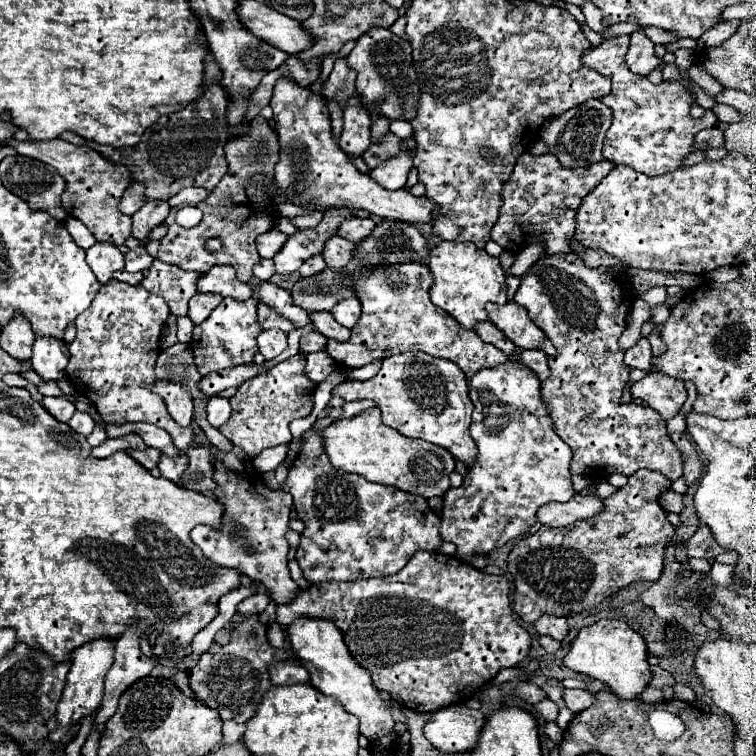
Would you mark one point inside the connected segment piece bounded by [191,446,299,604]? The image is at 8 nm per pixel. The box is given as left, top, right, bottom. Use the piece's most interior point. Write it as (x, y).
(252, 539)

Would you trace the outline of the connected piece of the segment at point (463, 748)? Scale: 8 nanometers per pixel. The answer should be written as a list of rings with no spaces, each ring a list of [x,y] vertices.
[[[455,704],[455,706],[447,706],[447,708],[433,712],[431,720],[425,724],[423,730],[425,730],[425,738],[433,744],[433,748],[437,748],[439,752],[457,754],[457,752],[469,752],[471,748],[477,746],[483,724],[485,724],[485,718],[481,710],[471,710],[471,708]]]

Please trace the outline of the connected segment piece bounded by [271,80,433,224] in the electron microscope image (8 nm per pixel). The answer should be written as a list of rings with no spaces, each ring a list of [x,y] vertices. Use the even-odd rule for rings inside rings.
[[[279,80],[271,98],[275,130],[279,136],[279,162],[275,164],[275,184],[283,196],[303,210],[355,208],[367,210],[381,218],[401,222],[427,222],[433,216],[433,202],[417,198],[409,190],[385,190],[369,174],[361,174],[349,156],[333,140],[331,120],[321,96],[309,88],[301,88],[291,80]]]

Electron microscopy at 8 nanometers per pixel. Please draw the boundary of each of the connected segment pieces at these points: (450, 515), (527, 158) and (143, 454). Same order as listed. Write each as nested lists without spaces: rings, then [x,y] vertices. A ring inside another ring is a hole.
[[[519,362],[503,364],[501,368],[487,368],[477,372],[469,380],[469,398],[473,402],[473,422],[471,438],[477,444],[477,460],[469,466],[465,480],[459,488],[449,488],[443,496],[443,518],[441,518],[441,538],[457,546],[455,556],[461,560],[471,560],[473,554],[487,554],[505,542],[523,536],[537,522],[535,512],[547,502],[567,502],[573,498],[575,490],[571,484],[571,448],[555,434],[549,410],[539,394],[541,380],[529,372],[529,368]]]
[[[547,152],[547,154],[541,154],[541,156],[535,156],[535,154],[521,154],[519,156],[519,160],[517,160],[517,164],[515,164],[515,170],[513,170],[513,174],[511,174],[511,180],[505,184],[505,188],[503,188],[503,196],[505,196],[505,202],[503,202],[503,206],[501,206],[501,212],[499,212],[499,220],[497,220],[497,224],[493,226],[493,230],[491,230],[491,240],[493,242],[497,242],[499,246],[503,246],[505,250],[511,250],[511,252],[515,252],[515,244],[517,244],[517,248],[523,248],[523,244],[533,244],[533,242],[543,242],[545,244],[545,252],[547,254],[567,254],[567,252],[575,252],[575,254],[579,254],[583,260],[585,260],[585,266],[587,268],[599,268],[599,266],[623,266],[623,268],[627,268],[627,264],[623,262],[623,260],[619,260],[619,258],[615,258],[615,256],[611,256],[607,252],[603,250],[593,250],[587,249],[585,252],[577,252],[577,250],[573,250],[571,248],[571,240],[573,240],[573,236],[575,236],[575,228],[577,228],[577,222],[575,222],[575,214],[577,214],[577,210],[579,210],[579,206],[581,206],[581,202],[583,202],[583,198],[589,194],[589,192],[593,192],[595,188],[597,188],[597,184],[611,172],[615,168],[615,164],[613,162],[609,162],[609,160],[601,160],[601,162],[595,162],[595,164],[589,164],[589,166],[585,166],[585,168],[565,168],[565,166],[561,166],[561,162],[557,160],[557,156],[555,154],[551,154],[551,152]]]
[[[147,448],[147,450],[129,450],[127,454],[131,458],[135,458],[147,470],[153,470],[159,464],[159,456],[161,456],[161,452],[153,450],[153,448]]]

